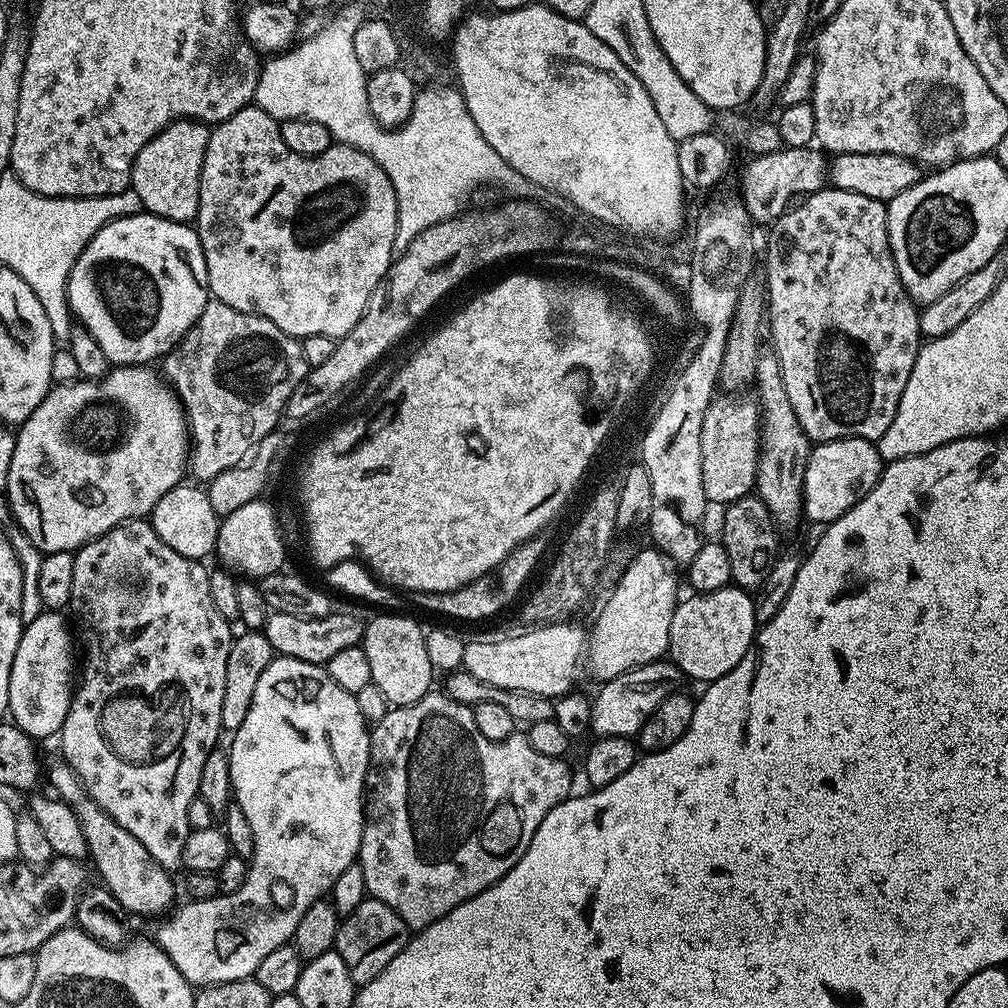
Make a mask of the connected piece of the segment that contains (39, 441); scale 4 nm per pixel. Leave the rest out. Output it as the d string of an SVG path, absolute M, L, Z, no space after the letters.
M138 364L116 366L105 372L99 380L77 378L60 382L49 391L46 399L24 419L24 423L19 425L18 431L15 433L8 470L8 485L6 487L8 505L11 508L13 518L16 519L25 534L33 540L42 553L47 554L64 549L75 550L80 545L87 544L93 536L100 536L101 533L115 527L116 524L127 518L135 517L137 514L151 513L155 500L160 497L165 489L185 479L186 453L189 448L190 440L186 435L184 405L180 403L180 397L176 395L176 391L171 384L165 381L163 375L157 369L155 372L152 366Z

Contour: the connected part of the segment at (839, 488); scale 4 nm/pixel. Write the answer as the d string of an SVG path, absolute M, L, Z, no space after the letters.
M843 436L840 440L825 440L809 451L804 461L804 503L802 512L812 520L831 522L852 507L861 491L860 483L868 475L879 473L882 457L877 445L862 436Z

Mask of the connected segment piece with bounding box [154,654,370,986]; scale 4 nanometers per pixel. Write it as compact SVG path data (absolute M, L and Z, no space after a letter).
M283 654L269 659L264 665L262 674L258 678L258 684L254 686L254 694L249 709L246 710L242 722L231 733L232 745L226 751L226 763L228 765L228 782L234 802L240 807L242 820L248 823L252 831L252 856L248 865L248 873L238 890L227 894L189 899L189 904L184 904L154 935L155 943L174 962L174 966L193 986L207 986L221 984L230 980L246 980L255 973L258 962L265 957L266 953L274 950L279 944L287 944L293 939L296 927L300 921L302 911L300 899L303 896L312 898L319 897L320 892L329 887L330 881L337 875L338 869L345 862L351 861L357 855L360 847L362 829L366 823L365 809L360 809L360 795L366 792L366 780L364 775L370 772L370 728L364 716L358 710L358 702L355 695L338 686L320 664L311 664L309 660L299 660L296 656Z

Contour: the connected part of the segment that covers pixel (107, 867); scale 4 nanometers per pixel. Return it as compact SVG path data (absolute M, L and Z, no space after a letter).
M67 762L59 763L52 764L49 768L47 765L46 780L48 776L52 783L51 791L76 811L76 817L88 842L91 859L96 859L96 868L104 879L103 887L112 893L121 909L133 908L136 912L158 911L160 903L172 892L169 869L161 866L152 857L150 850L146 850L146 846L142 846L142 842L134 838L134 834L122 830L122 826L118 826L118 822L114 822L114 818L110 818L102 806L92 800L80 777Z

